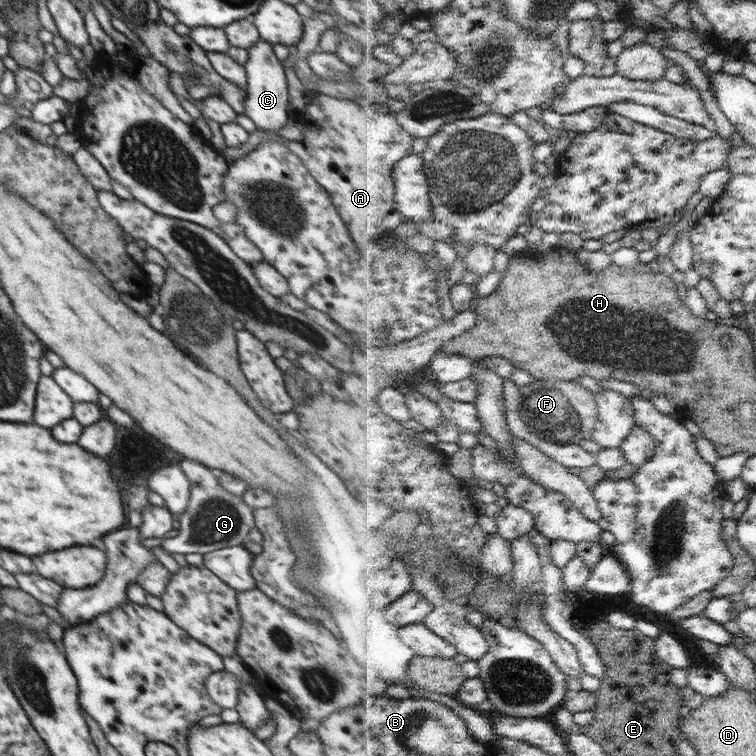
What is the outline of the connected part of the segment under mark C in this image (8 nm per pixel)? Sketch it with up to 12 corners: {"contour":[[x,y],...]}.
{"contour":[[271,42],[247,51],[242,114],[277,133],[290,115],[285,70]]}

